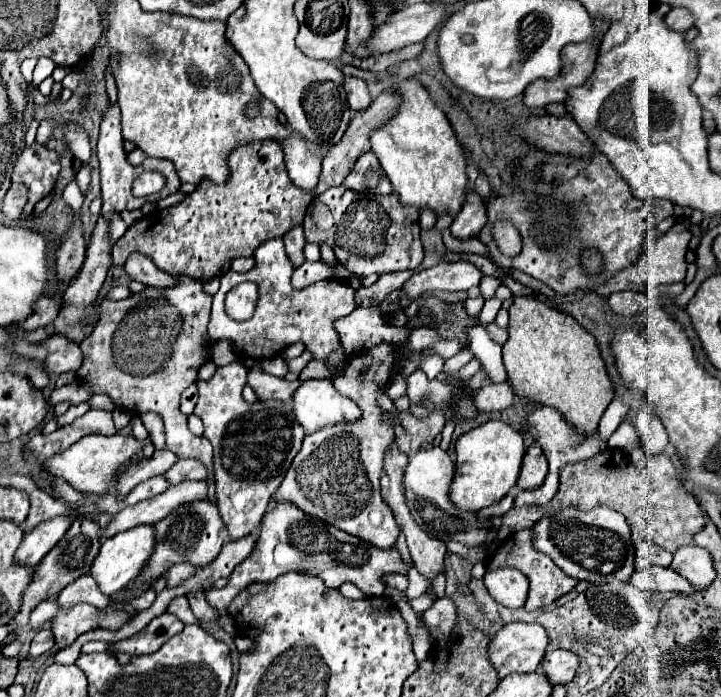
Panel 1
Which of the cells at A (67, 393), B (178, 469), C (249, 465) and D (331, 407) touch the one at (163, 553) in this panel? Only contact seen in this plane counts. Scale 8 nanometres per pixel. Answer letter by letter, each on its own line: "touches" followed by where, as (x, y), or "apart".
A: apart
B: apart
C: touches (223, 520)
D: apart

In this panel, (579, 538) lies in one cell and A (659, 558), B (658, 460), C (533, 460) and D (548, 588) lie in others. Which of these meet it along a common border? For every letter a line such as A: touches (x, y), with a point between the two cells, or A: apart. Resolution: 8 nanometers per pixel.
A: touches (634, 557)
B: touches (587, 510)
C: apart
D: touches (549, 557)

